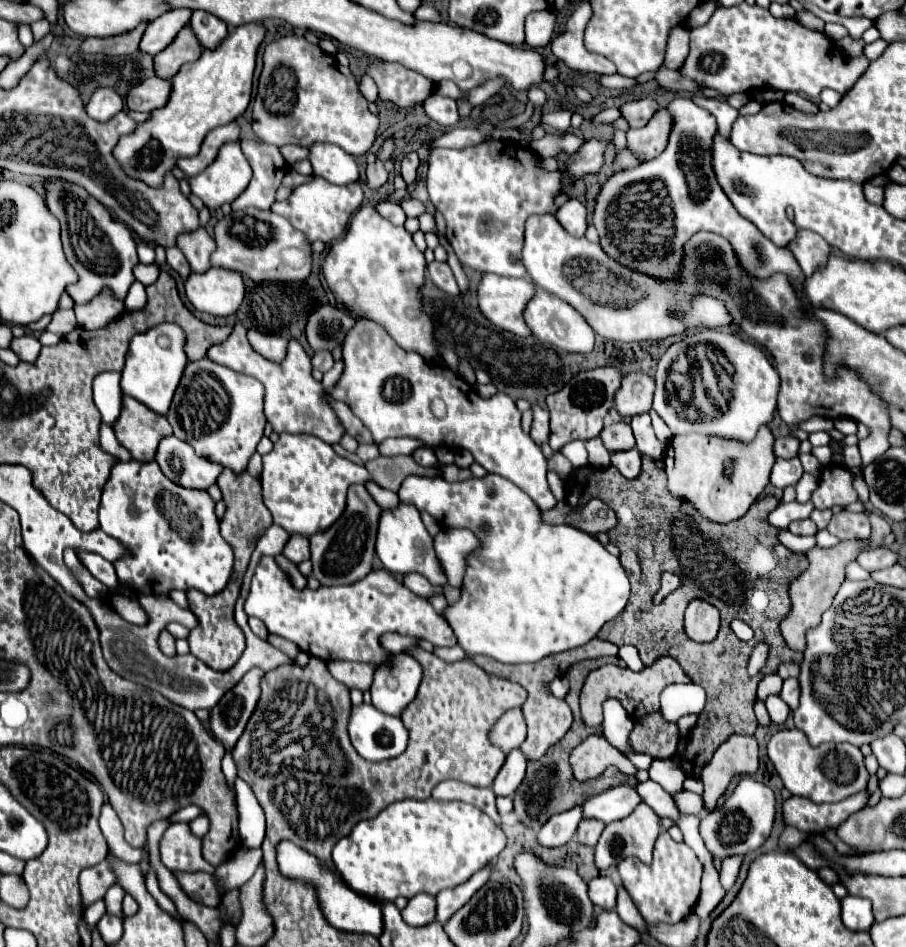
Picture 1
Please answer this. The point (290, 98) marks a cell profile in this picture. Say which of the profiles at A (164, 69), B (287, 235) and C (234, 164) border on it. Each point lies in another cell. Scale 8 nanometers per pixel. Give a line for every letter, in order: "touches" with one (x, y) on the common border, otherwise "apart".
A: apart
B: apart
C: apart

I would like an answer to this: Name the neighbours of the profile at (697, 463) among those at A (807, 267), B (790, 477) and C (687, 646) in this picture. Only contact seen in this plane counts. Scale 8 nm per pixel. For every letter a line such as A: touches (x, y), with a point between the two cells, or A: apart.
A: apart
B: touches (771, 470)
C: touches (697, 510)

